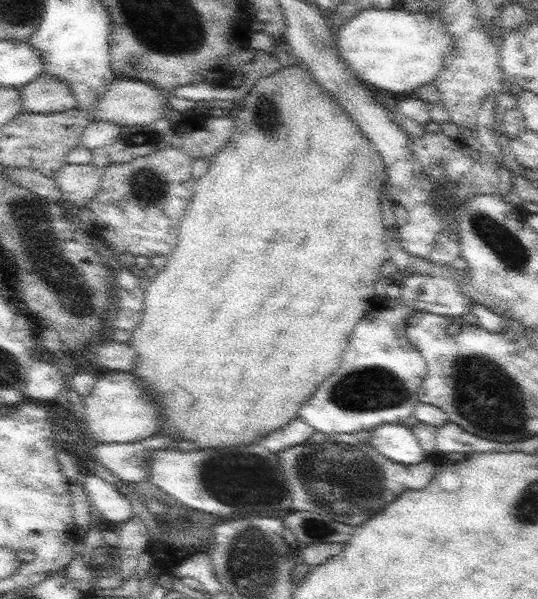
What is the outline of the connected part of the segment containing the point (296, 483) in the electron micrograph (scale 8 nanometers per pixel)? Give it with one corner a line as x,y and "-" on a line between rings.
315,431
306,443
286,448
278,453
285,471
286,479
290,484
290,496
293,508
297,511
313,511
319,514
333,514
339,522
357,527
375,516
377,512
383,512
383,508
393,503
401,494
412,490
425,488
430,483
435,472
435,462
432,460
406,465
395,462
391,458
383,456
374,446
361,441
354,433
339,433
335,436
327,436

